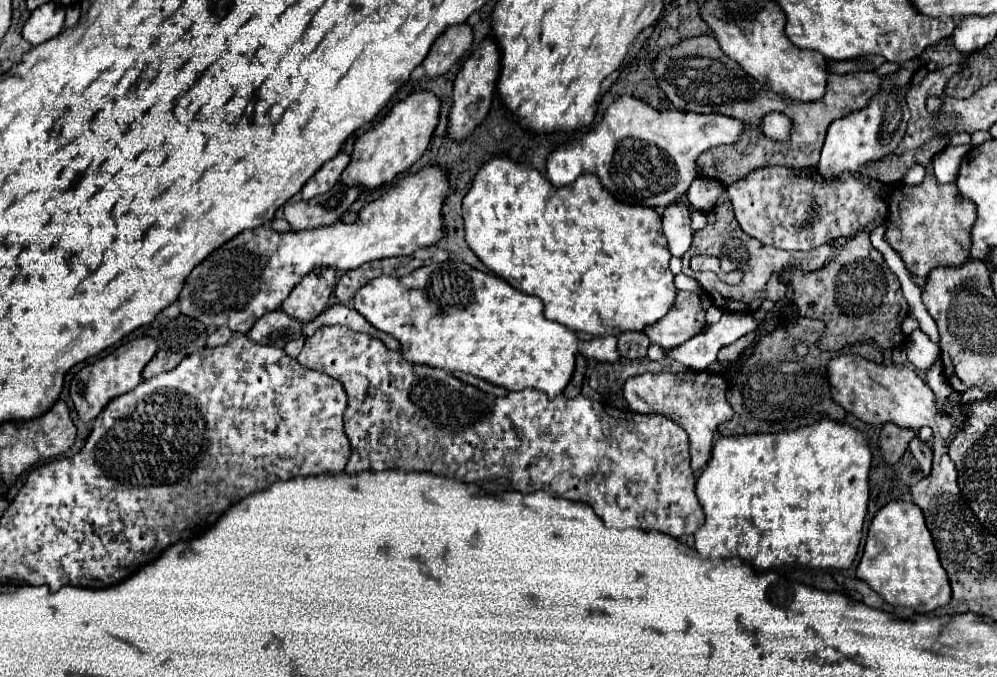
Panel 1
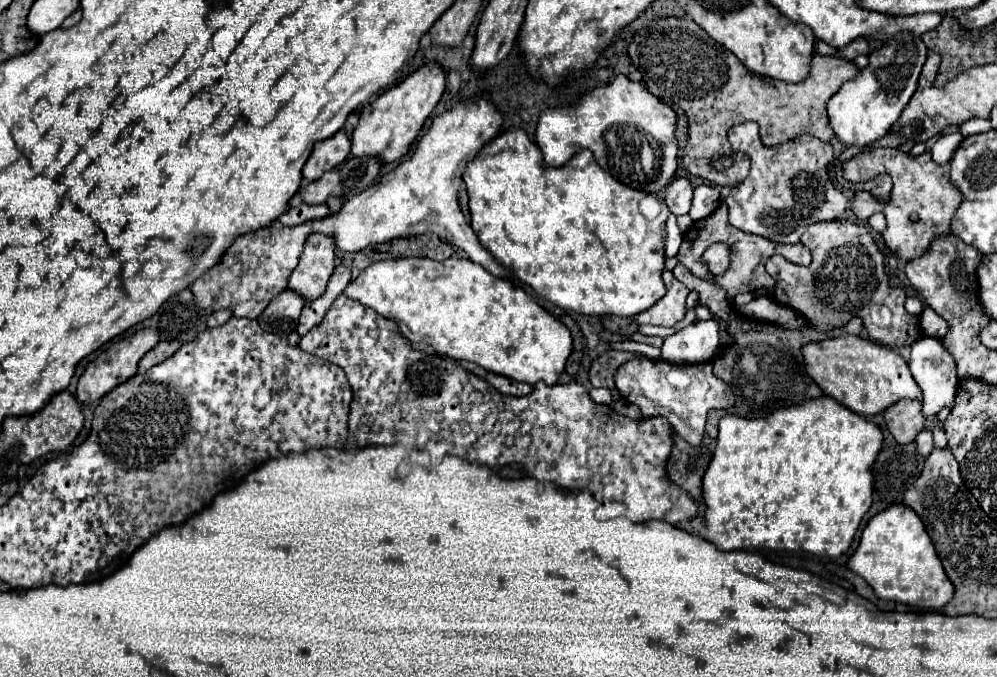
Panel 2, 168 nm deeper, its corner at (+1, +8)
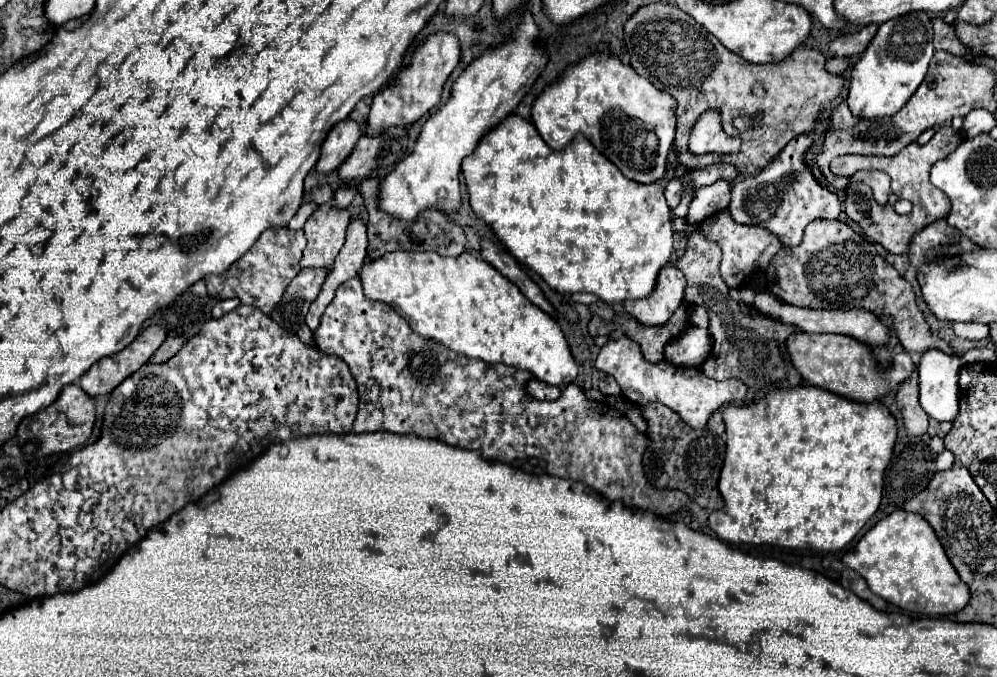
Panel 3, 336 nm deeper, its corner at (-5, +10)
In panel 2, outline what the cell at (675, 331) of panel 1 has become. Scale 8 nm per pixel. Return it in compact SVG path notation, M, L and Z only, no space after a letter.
M664 271L664 285L666 285L666 295L652 305L648 311L642 311L636 315L636 323L644 325L660 325L660 327L674 327L678 325L684 315L686 315L686 297L688 297L688 287L680 283L672 271Z

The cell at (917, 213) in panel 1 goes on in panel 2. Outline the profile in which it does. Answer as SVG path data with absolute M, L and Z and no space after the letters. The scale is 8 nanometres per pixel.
M864 149L860 155L844 163L844 177L852 181L872 179L878 175L878 167L892 177L894 187L890 201L880 201L874 195L860 191L854 197L856 201L852 201L852 211L858 219L864 219L876 211L884 213L888 221L884 229L884 241L888 249L902 261L918 259L918 255L928 251L928 245L932 245L934 239L952 233L950 223L956 207L960 207L960 191L956 191L948 179L948 163L936 165L928 151L920 157L910 157L908 153L900 153L896 149Z

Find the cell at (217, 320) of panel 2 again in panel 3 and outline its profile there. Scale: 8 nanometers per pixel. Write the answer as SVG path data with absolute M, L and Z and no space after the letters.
M236 297L234 299L226 299L226 301L218 301L214 305L214 309L212 309L212 317L222 317L222 315L226 315L228 311L232 311L238 305L240 305L240 301Z

